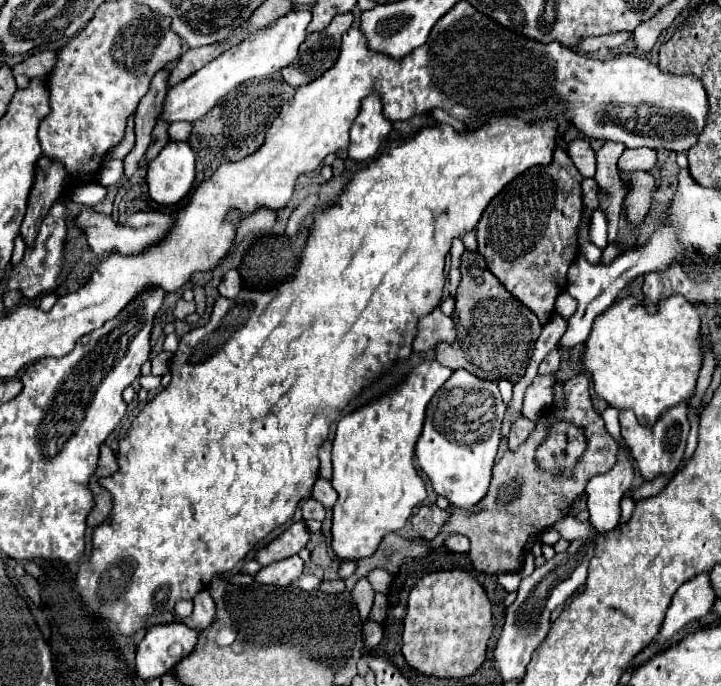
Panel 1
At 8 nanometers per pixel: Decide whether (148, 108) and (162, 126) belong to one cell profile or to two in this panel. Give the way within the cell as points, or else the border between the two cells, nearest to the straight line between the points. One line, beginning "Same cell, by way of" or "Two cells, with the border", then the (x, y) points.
Two cells, with the border (145, 159), (147, 149), (149, 148), (149, 145), (152, 141), (153, 129), (155, 128), (158, 118), (160, 118)

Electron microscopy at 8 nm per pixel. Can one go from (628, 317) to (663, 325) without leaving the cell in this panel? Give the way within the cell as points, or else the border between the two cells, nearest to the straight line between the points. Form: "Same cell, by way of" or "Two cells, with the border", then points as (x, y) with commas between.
Same cell, by way of (645, 323)

